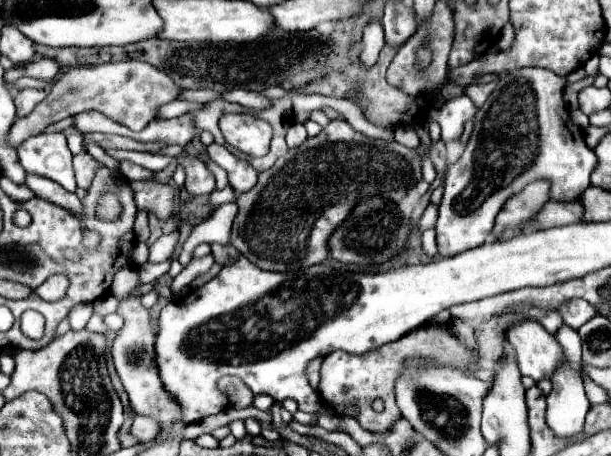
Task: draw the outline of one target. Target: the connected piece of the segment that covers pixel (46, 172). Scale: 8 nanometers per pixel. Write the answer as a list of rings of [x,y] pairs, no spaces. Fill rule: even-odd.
[[[43,133],[29,137],[17,151],[21,167],[39,177],[57,181],[67,191],[77,189],[73,177],[73,155],[63,133]]]

